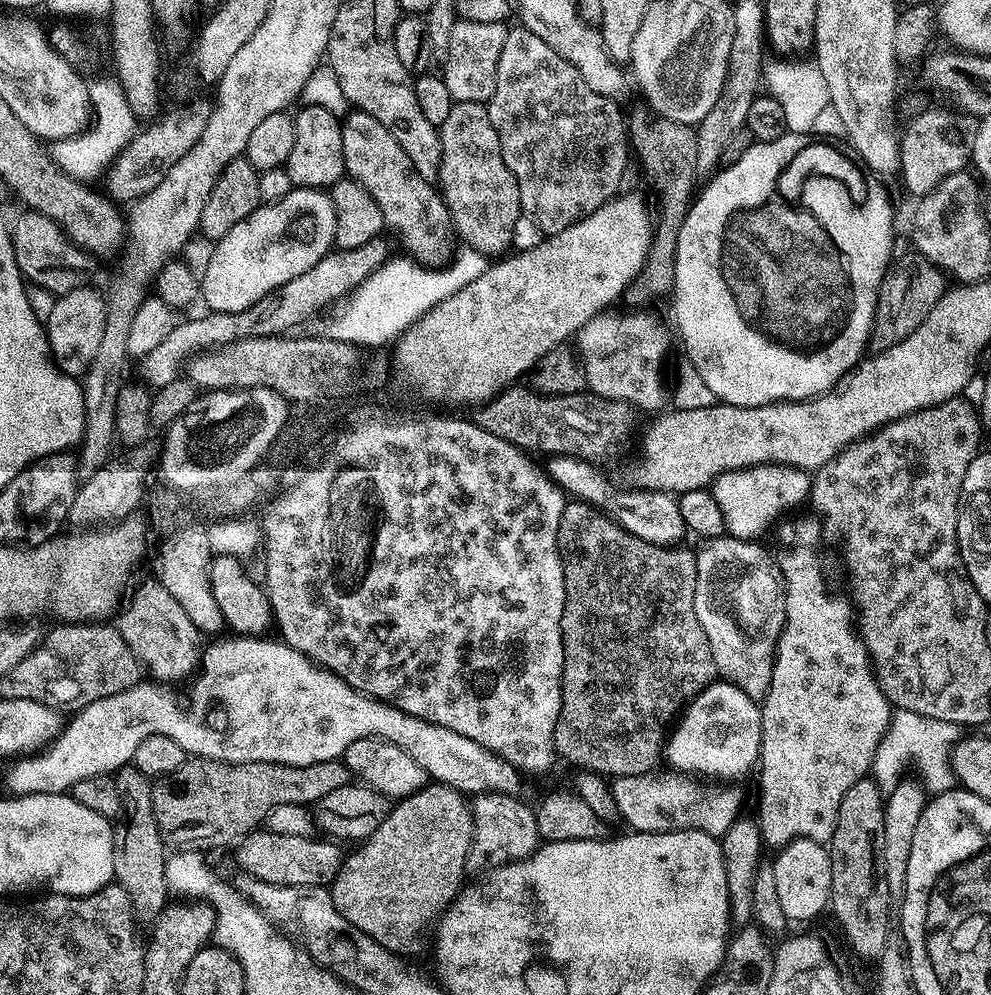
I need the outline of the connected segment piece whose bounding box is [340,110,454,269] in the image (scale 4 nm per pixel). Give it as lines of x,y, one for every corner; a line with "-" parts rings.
359,110
349,111
343,117
340,125
342,130
342,158
344,159
345,173
351,179
357,180
378,202
378,210
382,210
385,229
400,239
400,244
405,253
418,264
423,264
426,268
442,268
452,262
454,247
454,229
452,226
452,215
448,213
448,207
444,205
444,198
440,195
437,185
433,181
422,178
418,170
414,170
414,162
406,158
406,150
398,146
398,138
378,122
378,118
370,118
370,114

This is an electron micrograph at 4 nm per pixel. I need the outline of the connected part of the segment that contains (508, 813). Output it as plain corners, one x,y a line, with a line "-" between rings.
503,792
479,793
471,803
472,842
467,854
468,868
473,871
484,864
501,867
513,860
523,860
539,847
535,809
520,802
515,795

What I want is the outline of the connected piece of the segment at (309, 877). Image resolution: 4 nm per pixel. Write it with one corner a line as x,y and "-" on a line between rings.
257,830
249,832
243,840
239,841
234,851
236,851
236,860
240,863
241,870
249,872
253,881
261,880
267,884
291,888
328,886
338,874
342,863
341,845
328,838
316,839

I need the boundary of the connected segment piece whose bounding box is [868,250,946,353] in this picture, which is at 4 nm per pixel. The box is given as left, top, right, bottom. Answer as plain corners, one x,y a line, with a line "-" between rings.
909,250
901,258
900,264
893,263
884,273
884,281
880,284
880,293
876,299
876,317
872,323
872,334
868,338
868,348
873,353
890,350
902,338
914,334
918,326
934,310
937,302
944,297
946,291
945,273
937,264
932,264
925,256
915,250

